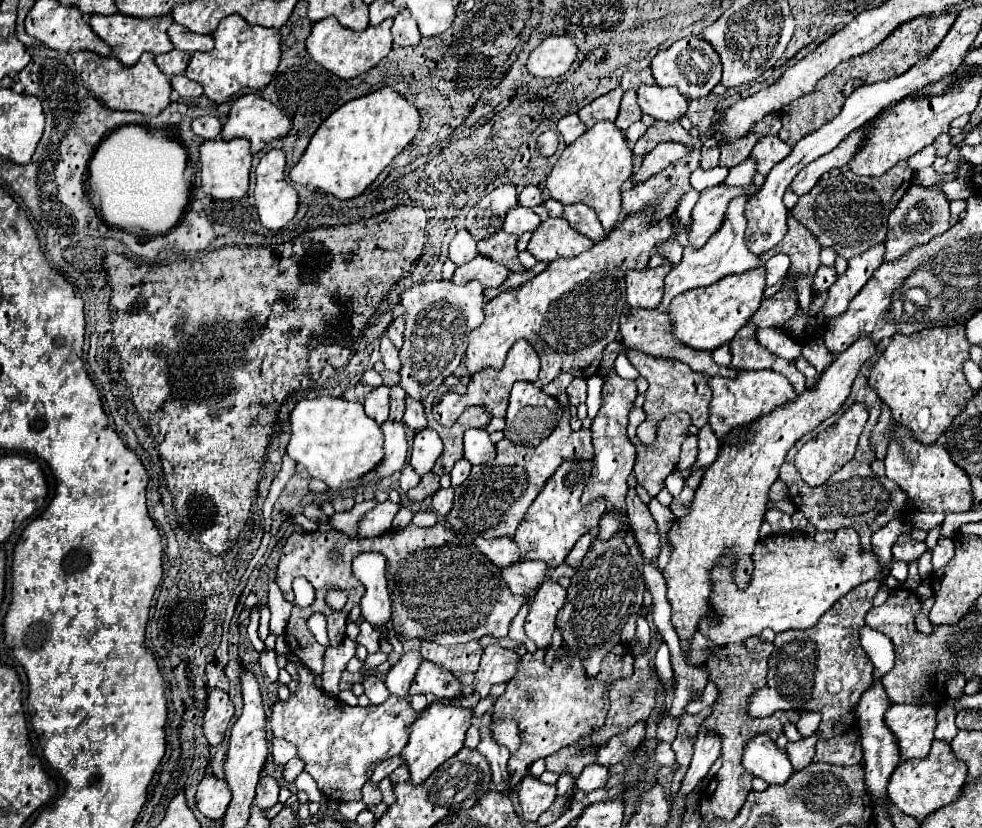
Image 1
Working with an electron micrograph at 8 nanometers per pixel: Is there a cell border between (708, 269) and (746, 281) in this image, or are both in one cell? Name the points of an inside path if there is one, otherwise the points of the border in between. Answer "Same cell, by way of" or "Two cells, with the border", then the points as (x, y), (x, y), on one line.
Two cells, with the border (668, 311), (671, 300), (683, 292), (712, 286), (721, 278), (725, 278), (725, 276), (740, 274), (741, 272), (763, 266)

